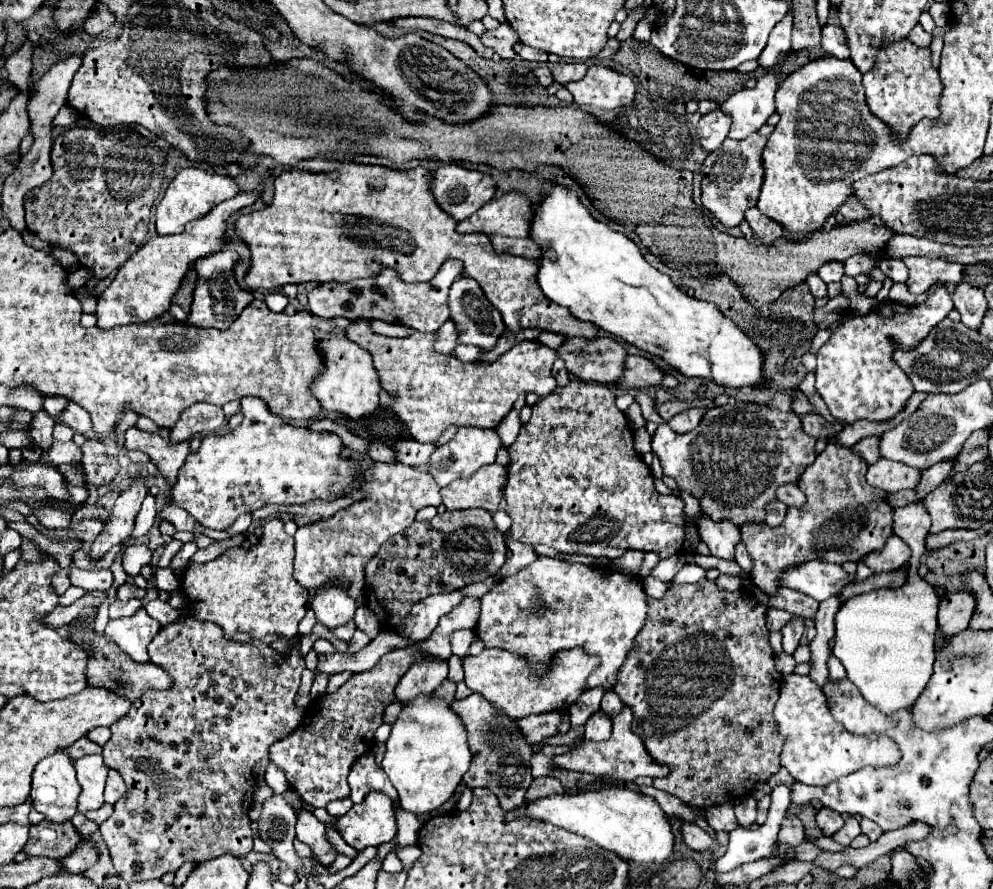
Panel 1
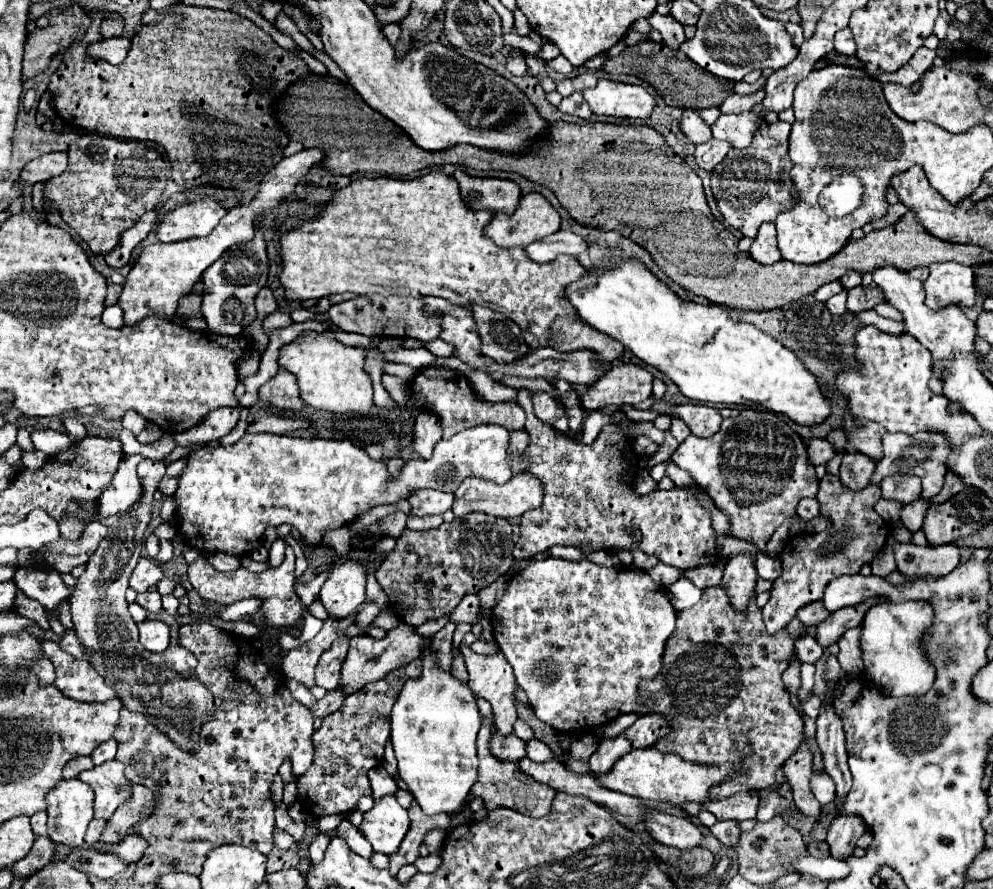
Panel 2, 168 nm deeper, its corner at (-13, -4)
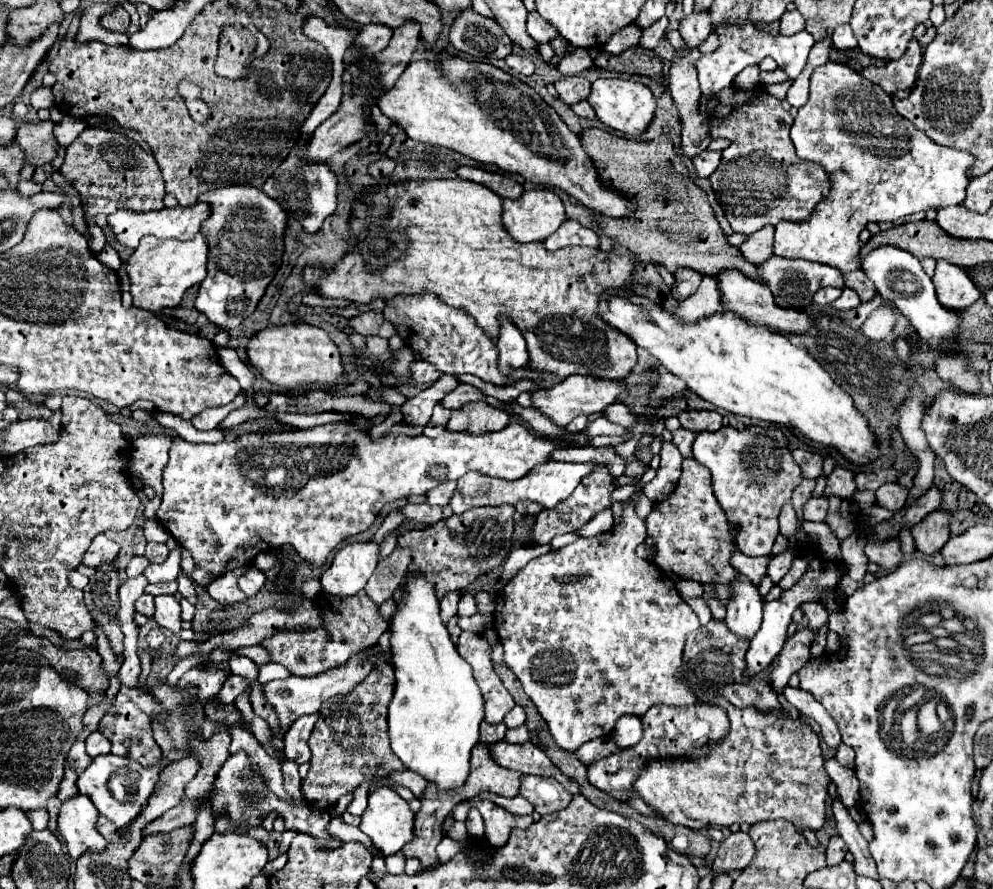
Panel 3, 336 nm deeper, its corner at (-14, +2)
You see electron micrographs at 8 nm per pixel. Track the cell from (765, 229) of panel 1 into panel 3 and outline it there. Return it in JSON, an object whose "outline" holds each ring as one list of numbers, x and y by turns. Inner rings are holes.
{"outline":[[764,226,762,230,748,236,748,240,740,246,740,252,748,262,762,264,772,256,772,240,774,240,774,226]]}

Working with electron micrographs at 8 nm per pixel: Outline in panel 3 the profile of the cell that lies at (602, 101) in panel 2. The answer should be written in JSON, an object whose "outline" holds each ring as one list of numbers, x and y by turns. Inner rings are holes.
{"outline":[[596,80,592,82,592,94,588,102,604,126,628,136,644,134,656,112,656,98,652,96,650,88,634,80]]}

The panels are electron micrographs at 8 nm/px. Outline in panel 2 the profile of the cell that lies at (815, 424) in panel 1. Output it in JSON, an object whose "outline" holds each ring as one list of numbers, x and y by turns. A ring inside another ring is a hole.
{"outline":[[811,438,809,440,809,460,817,466,817,464,825,464,835,456,835,448,831,442,823,440,823,438]]}

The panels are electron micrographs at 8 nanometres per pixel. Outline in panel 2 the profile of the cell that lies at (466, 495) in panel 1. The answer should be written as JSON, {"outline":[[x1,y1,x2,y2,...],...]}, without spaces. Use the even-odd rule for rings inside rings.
{"outline":[[519,472,515,474,509,482,505,482,503,486,481,480,481,478,467,478,463,480,463,484,455,490,455,502,453,502,453,514,455,516,465,516,471,512,485,512,497,518,517,518,527,510,533,510,537,506,541,506,543,502,543,488,539,484,537,478,533,478,527,472]]}

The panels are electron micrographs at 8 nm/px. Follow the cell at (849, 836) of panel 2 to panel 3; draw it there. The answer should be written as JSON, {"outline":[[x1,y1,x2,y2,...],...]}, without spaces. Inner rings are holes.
{"outline":[[832,836,830,838,830,844,826,846,826,864,828,866,836,866,844,860,844,854,846,854,846,844,840,836]]}

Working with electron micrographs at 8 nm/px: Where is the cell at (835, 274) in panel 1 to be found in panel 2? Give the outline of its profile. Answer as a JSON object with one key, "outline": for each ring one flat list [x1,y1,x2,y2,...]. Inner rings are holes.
{"outline":[[833,280,833,282,827,282,827,284,823,284,813,296,819,300,819,302,825,302,829,296,833,296,833,294,839,294,843,290,843,284,839,282,839,280]]}

